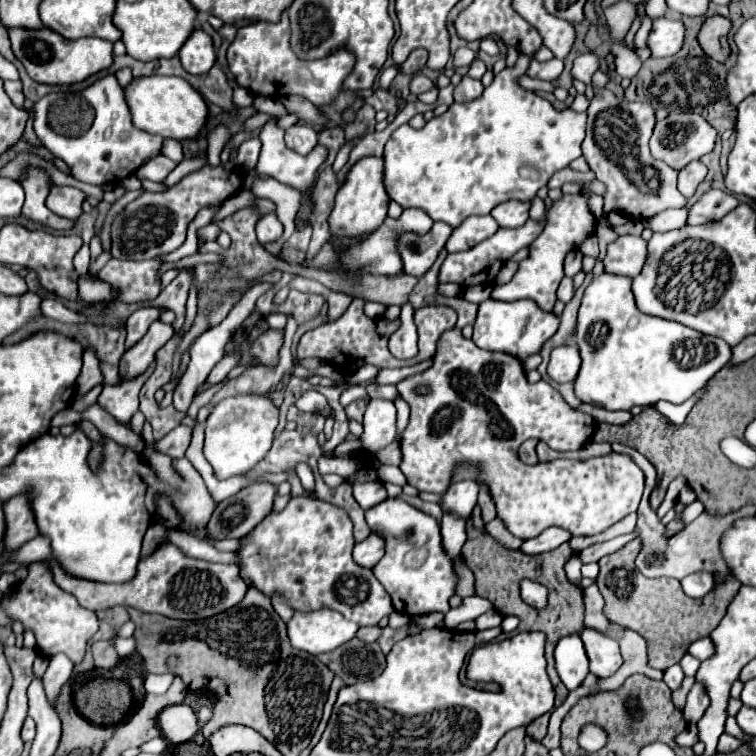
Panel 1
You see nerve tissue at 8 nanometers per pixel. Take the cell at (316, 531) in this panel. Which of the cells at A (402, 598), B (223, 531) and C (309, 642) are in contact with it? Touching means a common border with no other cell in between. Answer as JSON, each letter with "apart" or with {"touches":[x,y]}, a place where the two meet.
{"A":{"touches":[384,588]},"B":{"touches":[256,525]},"C":{"touches":[330,610]}}

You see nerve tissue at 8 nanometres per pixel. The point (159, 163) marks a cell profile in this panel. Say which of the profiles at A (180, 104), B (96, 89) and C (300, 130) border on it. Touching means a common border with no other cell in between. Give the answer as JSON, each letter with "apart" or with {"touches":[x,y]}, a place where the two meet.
{"A":"apart","B":{"touches":[146,161]},"C":"apart"}

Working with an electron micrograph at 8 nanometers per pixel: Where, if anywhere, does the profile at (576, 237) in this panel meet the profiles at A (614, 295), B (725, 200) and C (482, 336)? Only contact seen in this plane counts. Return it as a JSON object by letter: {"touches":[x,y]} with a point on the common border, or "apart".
{"A":"apart","B":"apart","C":{"touches":[520,299]}}

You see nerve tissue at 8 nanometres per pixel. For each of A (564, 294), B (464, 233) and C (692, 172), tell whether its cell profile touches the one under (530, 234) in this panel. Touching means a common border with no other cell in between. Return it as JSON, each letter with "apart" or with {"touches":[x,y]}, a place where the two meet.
{"A":"apart","B":{"touches":[475,245]},"C":"apart"}

